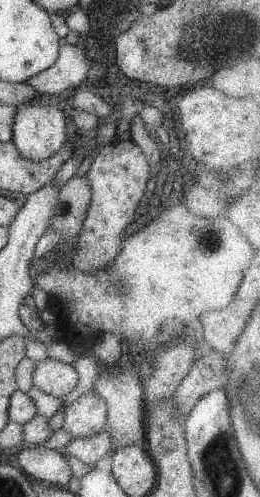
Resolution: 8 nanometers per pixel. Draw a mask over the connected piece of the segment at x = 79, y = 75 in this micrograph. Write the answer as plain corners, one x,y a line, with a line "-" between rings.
67,43
58,49
56,60
47,69
31,76
24,83
40,94
56,94
66,88
87,84
86,74
90,66
90,59
86,57
84,49

